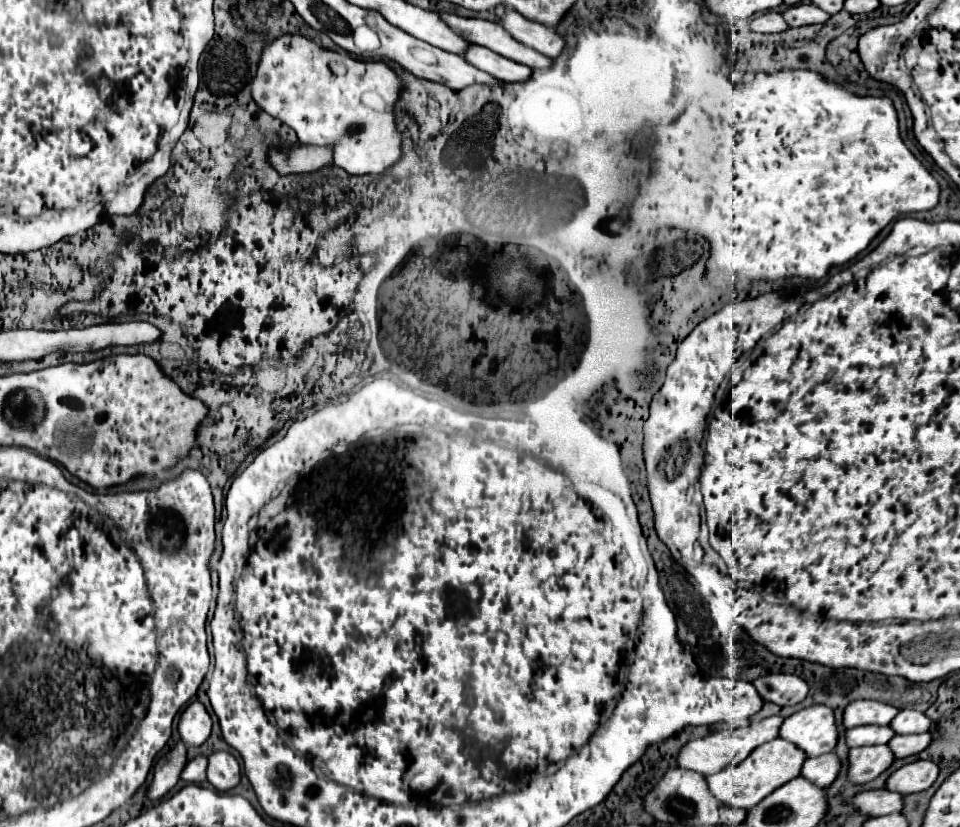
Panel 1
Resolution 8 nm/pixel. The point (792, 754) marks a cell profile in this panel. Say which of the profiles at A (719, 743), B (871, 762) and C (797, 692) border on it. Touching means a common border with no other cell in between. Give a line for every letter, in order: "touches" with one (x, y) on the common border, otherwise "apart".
A: touches (743, 759)
B: apart
C: apart

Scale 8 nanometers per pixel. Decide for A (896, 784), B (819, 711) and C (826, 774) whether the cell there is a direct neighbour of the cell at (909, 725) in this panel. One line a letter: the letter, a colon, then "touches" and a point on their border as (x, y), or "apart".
A: apart
B: apart
C: apart

